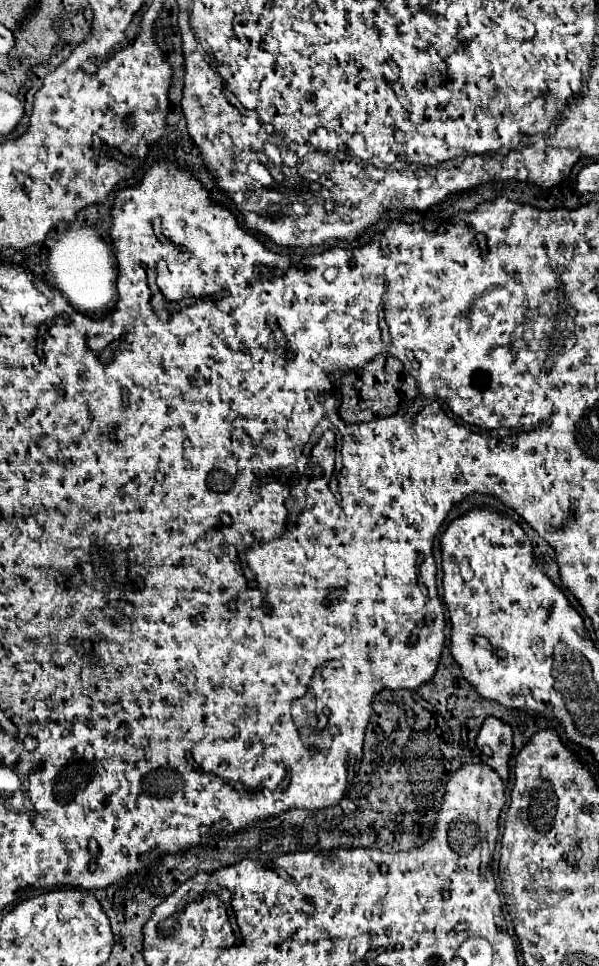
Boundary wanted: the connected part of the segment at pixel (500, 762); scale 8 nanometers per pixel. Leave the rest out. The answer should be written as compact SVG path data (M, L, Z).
M495 716L485 718L485 722L479 730L479 736L477 736L477 748L481 752L481 760L485 764L489 764L507 782L509 756L513 752L511 726Z

